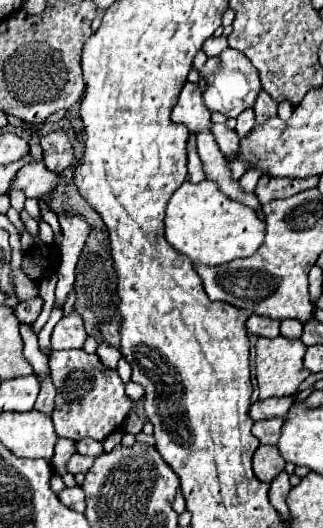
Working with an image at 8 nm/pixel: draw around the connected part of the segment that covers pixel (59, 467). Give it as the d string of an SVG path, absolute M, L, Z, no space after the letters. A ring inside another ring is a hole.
M59 438L54 448L54 456L52 457L52 466L54 470L64 476L68 470L66 470L66 464L68 464L68 458L72 454L76 453L76 443L74 440L68 440L68 438Z

